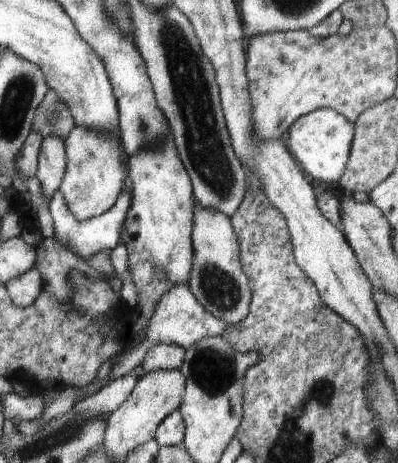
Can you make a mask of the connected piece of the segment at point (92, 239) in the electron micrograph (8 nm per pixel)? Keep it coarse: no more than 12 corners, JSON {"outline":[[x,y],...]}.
{"outline":[[61,190],[49,206],[53,238],[83,259],[120,242],[131,198],[78,220]]}

